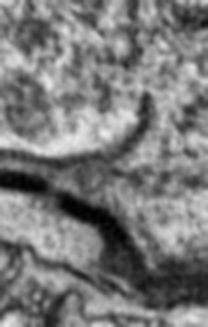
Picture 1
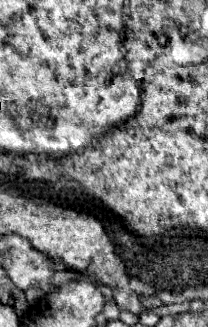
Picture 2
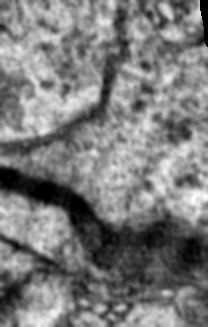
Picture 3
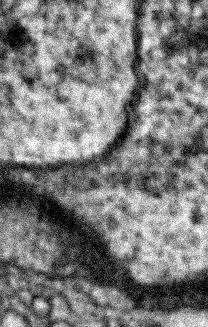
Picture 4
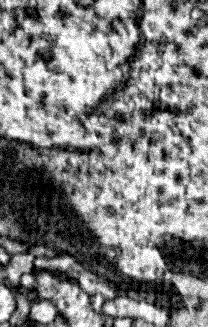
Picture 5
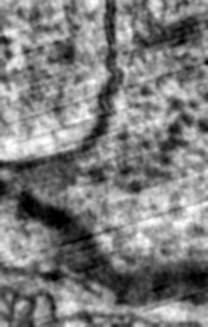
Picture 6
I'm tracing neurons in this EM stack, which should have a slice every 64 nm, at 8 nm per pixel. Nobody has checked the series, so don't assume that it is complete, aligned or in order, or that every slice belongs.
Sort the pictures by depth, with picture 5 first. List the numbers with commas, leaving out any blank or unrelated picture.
5, 4, 6, 1, 3, 2

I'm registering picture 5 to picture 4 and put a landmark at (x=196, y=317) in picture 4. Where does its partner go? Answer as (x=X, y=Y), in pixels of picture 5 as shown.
(x=181, y=315)

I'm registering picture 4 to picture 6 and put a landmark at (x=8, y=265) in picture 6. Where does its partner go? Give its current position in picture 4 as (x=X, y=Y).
(x=27, y=267)

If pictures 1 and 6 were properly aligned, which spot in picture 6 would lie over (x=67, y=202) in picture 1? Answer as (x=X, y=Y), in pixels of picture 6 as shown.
(x=30, y=205)

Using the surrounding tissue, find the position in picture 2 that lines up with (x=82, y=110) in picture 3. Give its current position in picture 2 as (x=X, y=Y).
(x=115, y=121)

